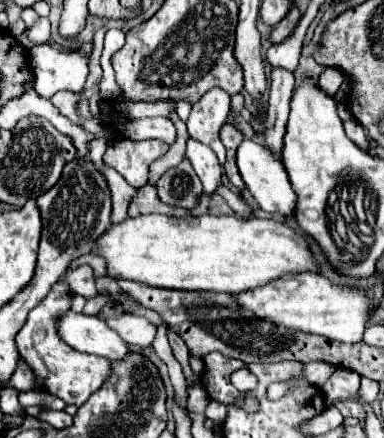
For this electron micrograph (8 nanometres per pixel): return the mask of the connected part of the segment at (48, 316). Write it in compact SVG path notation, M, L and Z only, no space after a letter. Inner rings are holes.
M58 280L52 290L46 294L46 298L28 314L26 324L16 336L16 346L22 358L32 366L32 370L38 374L38 384L62 398L66 404L82 406L96 390L100 390L106 380L112 374L112 362L102 356L84 354L74 350L72 346L66 346L62 338L58 338L58 314L66 314L66 310L72 308L72 292L66 286L64 280Z

